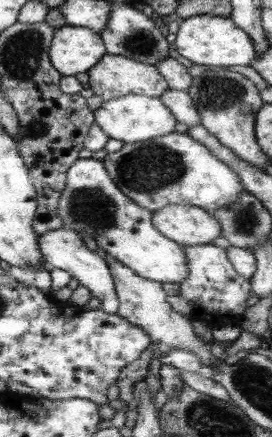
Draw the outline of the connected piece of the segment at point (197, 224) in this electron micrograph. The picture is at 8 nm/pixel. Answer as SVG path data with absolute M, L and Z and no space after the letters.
M169 204L153 214L157 230L182 246L211 244L222 236L217 218L199 206Z

